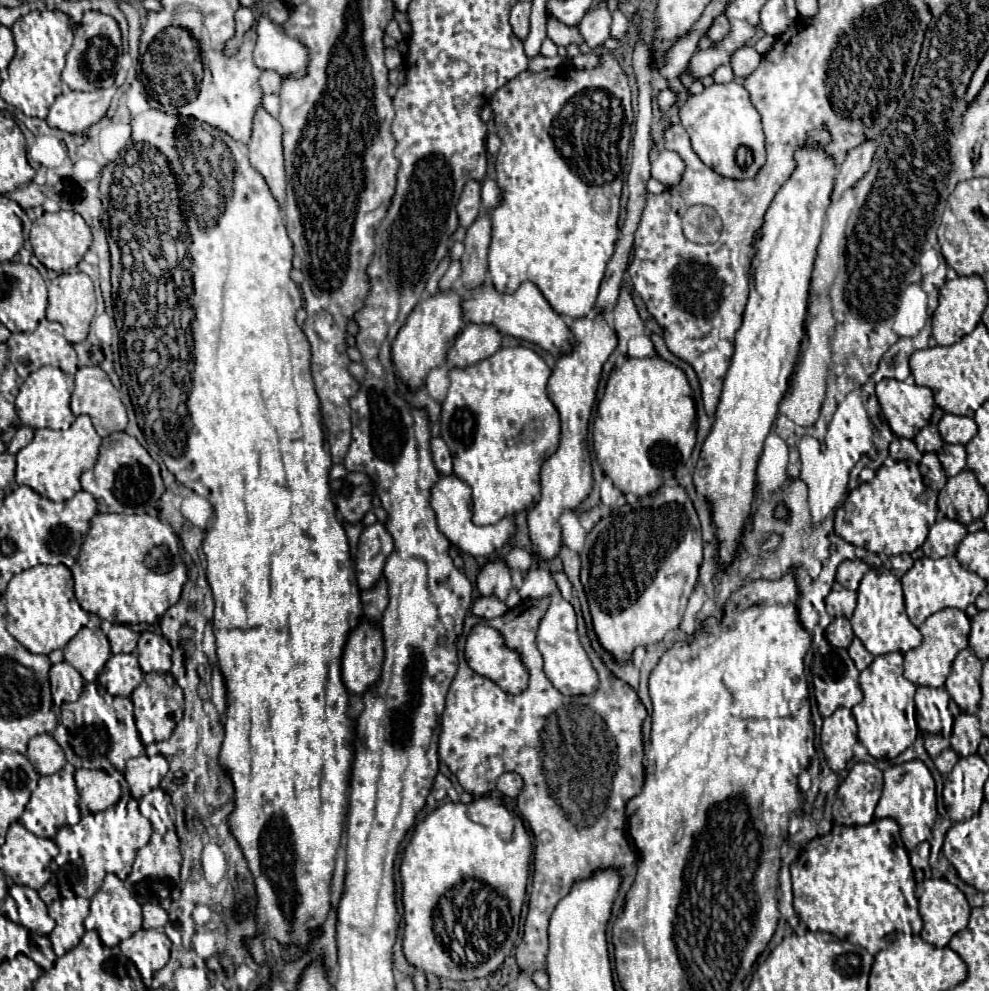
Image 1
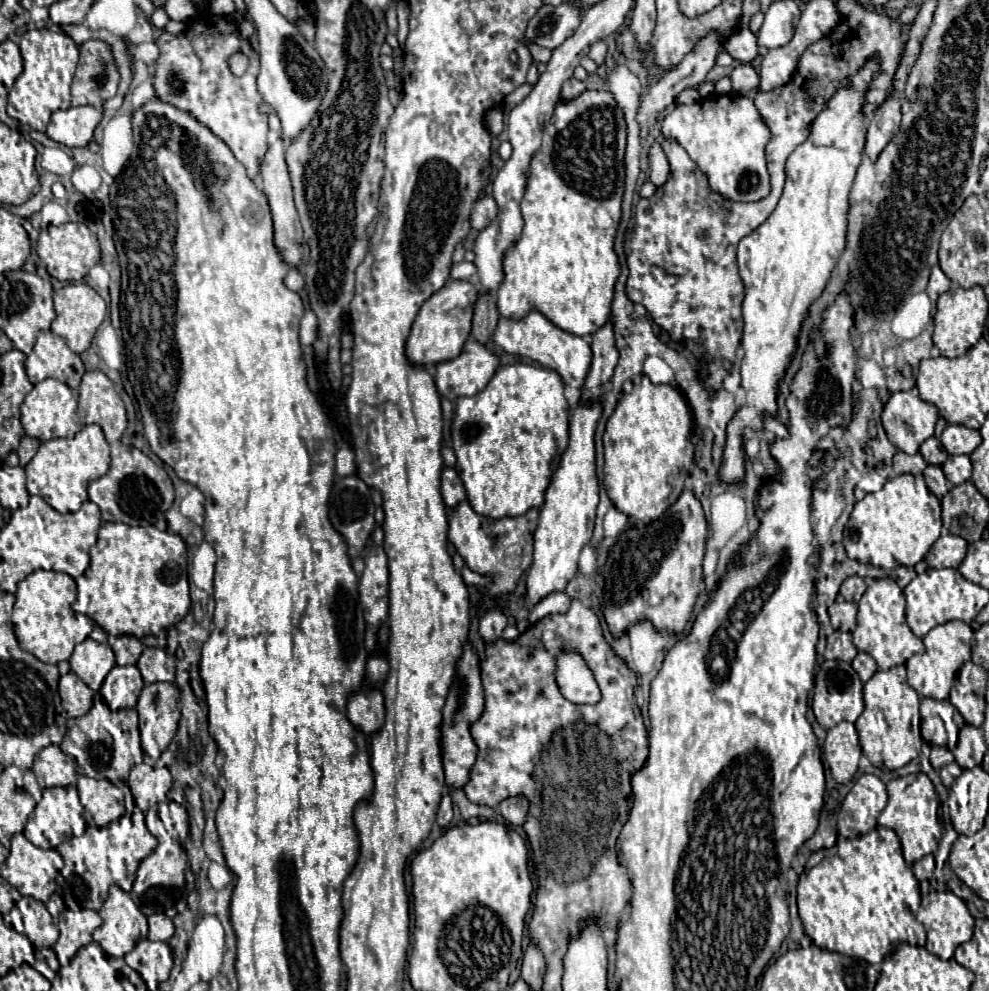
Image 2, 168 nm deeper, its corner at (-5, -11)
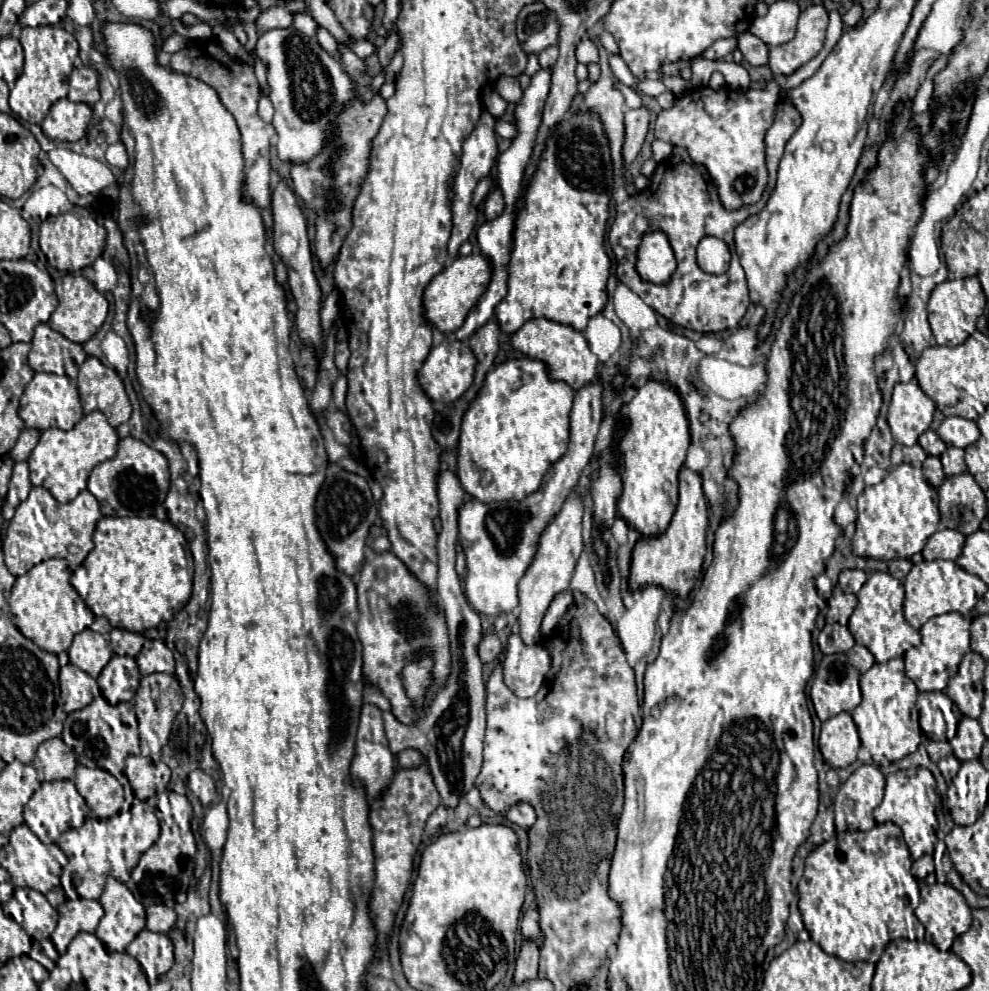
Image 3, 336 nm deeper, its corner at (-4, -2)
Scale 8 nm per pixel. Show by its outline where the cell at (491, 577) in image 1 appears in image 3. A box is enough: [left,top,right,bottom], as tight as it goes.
[478,635,502,665]

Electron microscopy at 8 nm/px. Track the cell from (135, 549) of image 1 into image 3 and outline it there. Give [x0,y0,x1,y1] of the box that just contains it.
[70,517,194,633]

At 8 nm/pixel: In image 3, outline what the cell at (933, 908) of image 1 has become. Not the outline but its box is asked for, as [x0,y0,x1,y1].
[916,883,972,951]

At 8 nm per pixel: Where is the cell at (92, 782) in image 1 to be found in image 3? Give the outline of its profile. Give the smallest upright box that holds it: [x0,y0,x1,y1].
[74,765,134,819]

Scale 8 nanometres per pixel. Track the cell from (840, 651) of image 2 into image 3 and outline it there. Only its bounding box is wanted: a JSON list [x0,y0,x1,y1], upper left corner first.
[817,623,854,654]

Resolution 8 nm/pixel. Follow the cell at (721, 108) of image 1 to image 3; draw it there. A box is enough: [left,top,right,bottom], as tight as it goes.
[656,81,780,211]

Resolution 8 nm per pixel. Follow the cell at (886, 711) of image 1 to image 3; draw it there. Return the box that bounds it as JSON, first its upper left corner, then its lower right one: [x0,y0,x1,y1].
[852,657,922,765]

